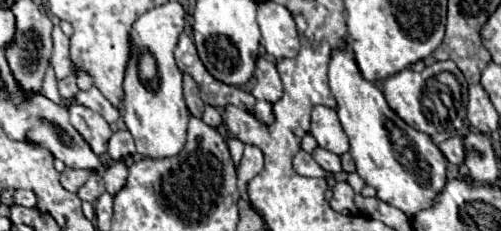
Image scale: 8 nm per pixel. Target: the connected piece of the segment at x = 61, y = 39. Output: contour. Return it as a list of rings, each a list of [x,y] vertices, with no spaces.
[[[61,27],[53,29],[53,55],[51,55],[51,65],[55,69],[57,79],[63,79],[73,73],[73,63],[69,57],[69,37],[61,31]]]

